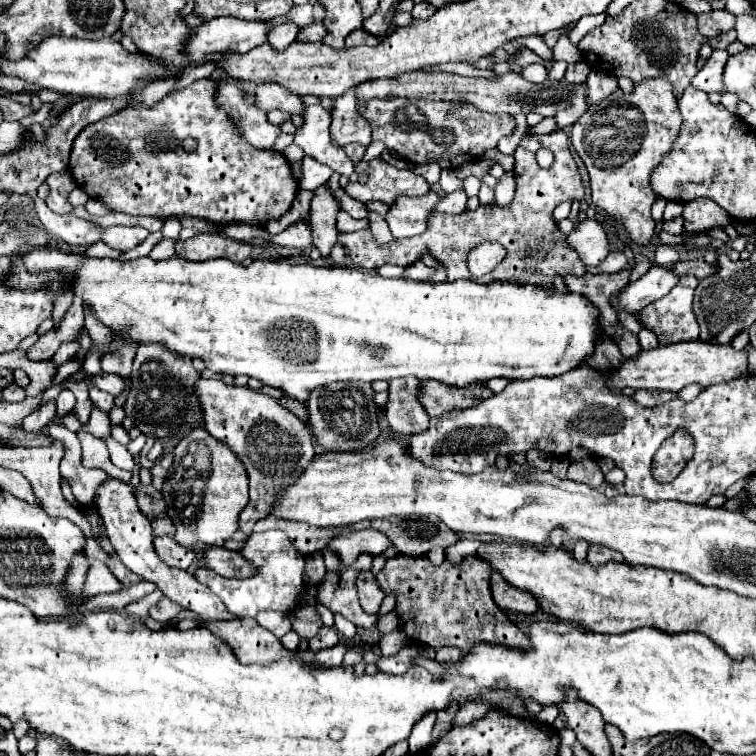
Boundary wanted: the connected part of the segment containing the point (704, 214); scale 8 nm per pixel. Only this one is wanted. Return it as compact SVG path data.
M695 199L685 203L683 219L687 233L695 233L695 231L699 233L711 227L725 227L731 223L729 215L725 215L725 209L721 209L711 199Z

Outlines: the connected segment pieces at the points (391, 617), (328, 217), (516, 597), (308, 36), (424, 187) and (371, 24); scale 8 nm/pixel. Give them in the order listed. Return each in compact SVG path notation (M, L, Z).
M391 611L391 613L383 615L383 617L379 619L377 627L379 627L379 631L381 631L381 633L391 633L393 629L397 629L397 627L399 627L399 621L397 621L397 613L395 613L395 611Z
M323 187L315 191L315 197L311 201L311 229L313 229L313 245L321 251L321 257L327 261L329 267L333 267L331 249L337 245L337 227L335 217L339 213L339 203L335 197Z
M493 571L491 579L491 593L493 593L493 601L505 609L505 611L517 611L517 613L535 613L539 609L537 599L533 599L533 595L529 595L529 591L521 591L509 583L505 583L505 579Z
M313 7L313 13L315 13L315 23L309 25L309 27L303 27L297 35L297 41L321 41L325 37L325 25L323 25L323 17L325 13L319 11L319 7Z
M373 159L369 165L369 181L365 185L353 183L347 185L347 195L359 201L383 201L385 205L393 205L397 197L421 197L431 191L431 185L415 175L411 169L397 169L383 159Z
M379 5L377 13L369 21L363 23L363 29L367 29L371 35L385 35L383 31L391 25L391 21L393 21L393 9L395 7L397 5Z

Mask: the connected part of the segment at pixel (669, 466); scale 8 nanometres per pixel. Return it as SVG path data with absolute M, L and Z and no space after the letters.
M675 431L653 459L653 477L657 481L673 481L693 457L693 437L687 431Z

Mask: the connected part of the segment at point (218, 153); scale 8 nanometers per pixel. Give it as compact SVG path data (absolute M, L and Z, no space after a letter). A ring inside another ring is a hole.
M199 79L177 91L163 97L153 107L137 105L123 109L115 115L93 123L77 135L71 151L69 171L75 177L75 183L85 189L93 199L101 199L113 211L127 215L147 215L157 219L169 217L199 217L215 225L245 223L245 225L265 225L267 219L281 217L293 205L297 183L291 175L291 165L279 151L263 151L251 147L237 131L225 111L215 105L217 83L211 79ZM185 137L197 139L197 149L187 153L183 149Z

